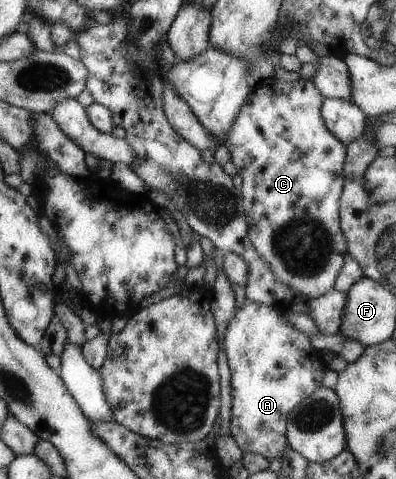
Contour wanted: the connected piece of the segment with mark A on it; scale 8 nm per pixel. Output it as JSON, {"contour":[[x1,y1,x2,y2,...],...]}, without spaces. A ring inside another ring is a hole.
{"contour":[[244,300,233,311,222,350,230,372,229,431,243,453,260,454,271,461,286,450,286,422,290,409,321,385,327,370,324,355,312,348,310,338,288,322,282,310]]}

